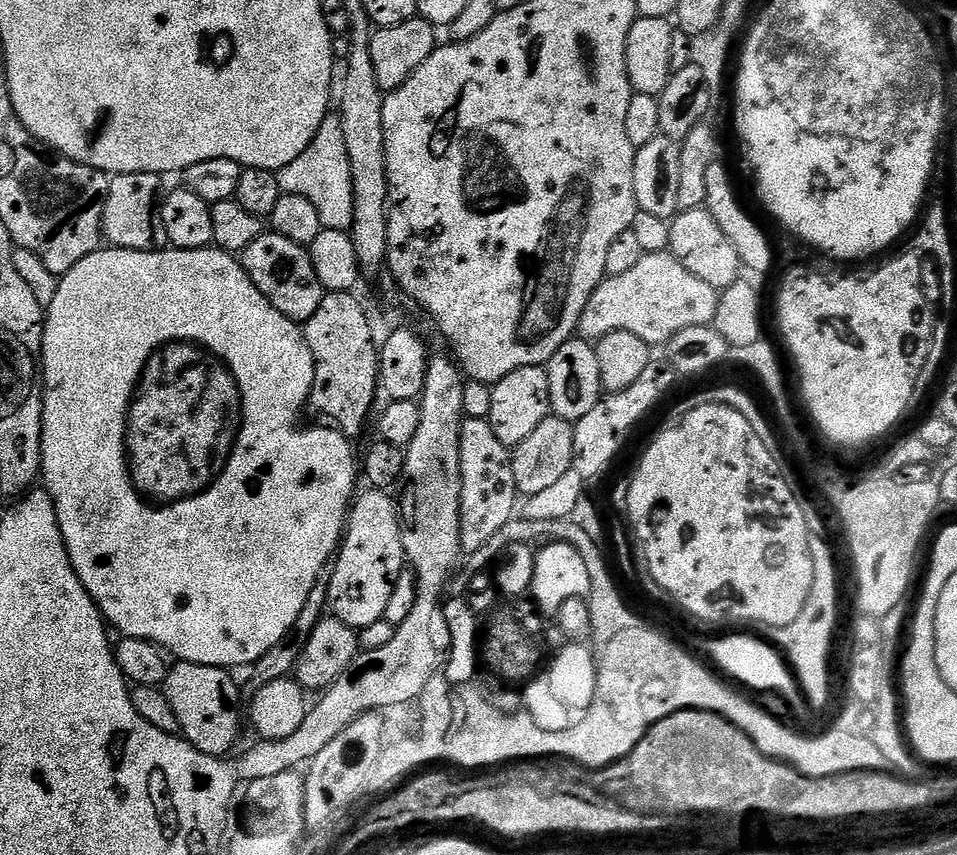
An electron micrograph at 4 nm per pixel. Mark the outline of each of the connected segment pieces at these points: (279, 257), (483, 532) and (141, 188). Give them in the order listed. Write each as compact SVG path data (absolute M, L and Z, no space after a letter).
M268 230L246 246L242 263L249 282L260 291L260 295L266 297L269 304L281 312L284 319L306 322L314 318L314 310L322 306L326 293L322 282L318 282L318 274L314 274L312 253L305 245L290 242L290 238L282 238Z
M487 420L464 421L460 431L460 481L460 535L463 551L469 554L484 546L518 512L512 452L498 442Z
M122 172L111 177L104 203L103 239L113 248L159 252L169 247L163 204L165 177L158 172Z

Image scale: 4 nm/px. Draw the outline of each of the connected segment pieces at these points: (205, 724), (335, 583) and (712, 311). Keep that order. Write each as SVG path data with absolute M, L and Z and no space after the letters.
M176 662L169 667L162 685L170 707L178 714L184 739L213 758L227 757L240 736L240 688L232 676L223 668Z
M361 491L352 501L344 535L327 577L331 615L357 630L384 619L390 594L394 594L394 586L406 570L397 501L393 497L391 500L387 491L367 491Z
M671 251L646 252L629 272L605 278L590 294L590 302L582 310L578 336L595 342L611 332L626 330L638 334L650 346L664 346L680 330L690 326L709 327L715 321L719 301L718 289L690 274Z

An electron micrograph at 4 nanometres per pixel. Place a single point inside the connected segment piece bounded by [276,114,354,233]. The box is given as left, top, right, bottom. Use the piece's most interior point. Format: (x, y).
(321, 174)

